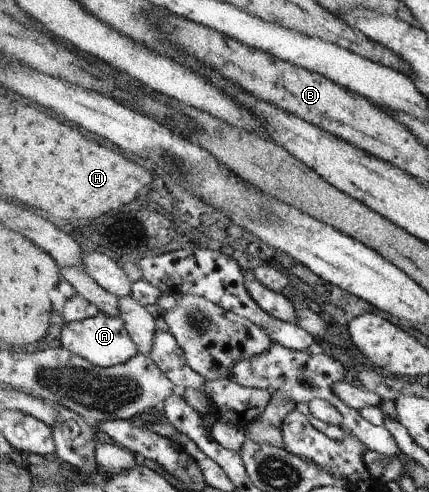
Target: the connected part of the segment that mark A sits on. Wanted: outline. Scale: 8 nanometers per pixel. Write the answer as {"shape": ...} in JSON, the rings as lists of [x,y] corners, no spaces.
{"shape":[[[103,312],[93,318],[67,322],[62,330],[61,341],[70,352],[91,360],[95,366],[101,366],[103,369],[127,363],[140,353],[139,345],[131,336],[127,321],[122,316],[109,316]]]}

